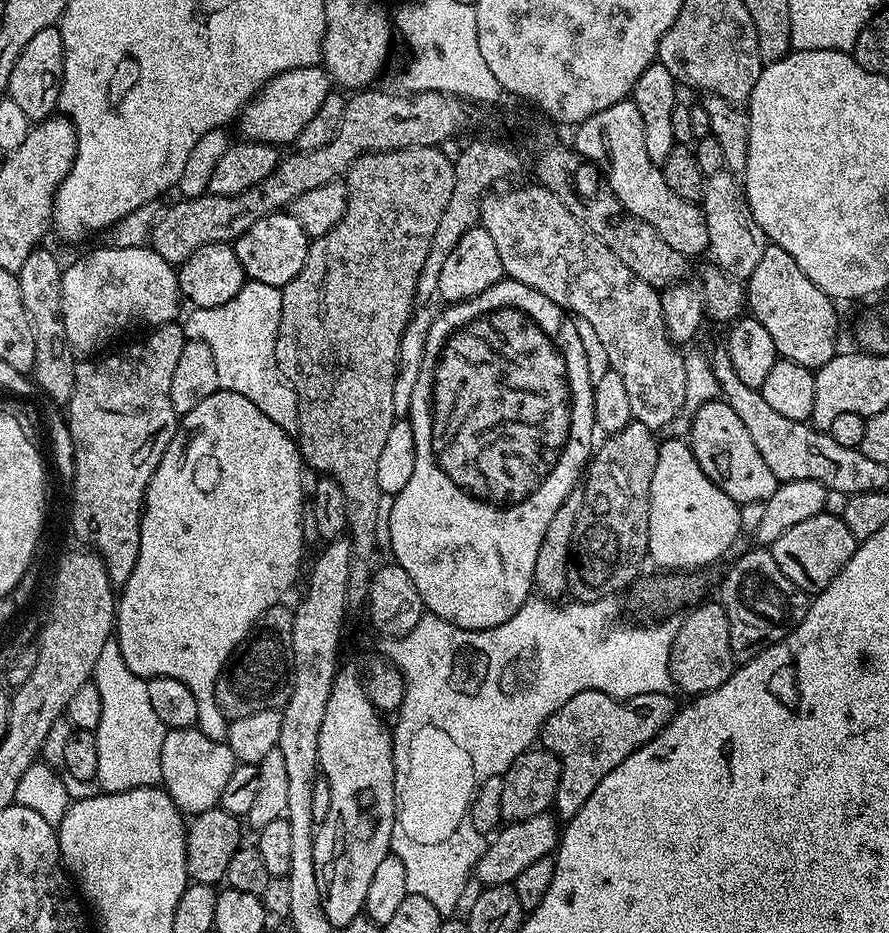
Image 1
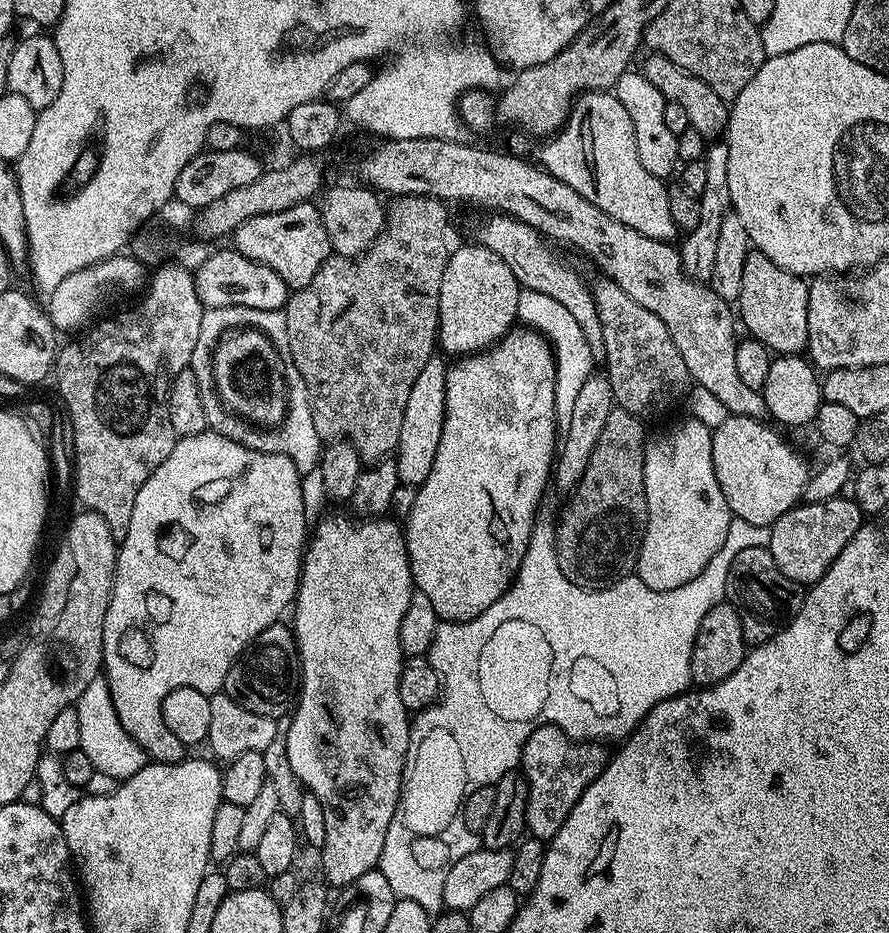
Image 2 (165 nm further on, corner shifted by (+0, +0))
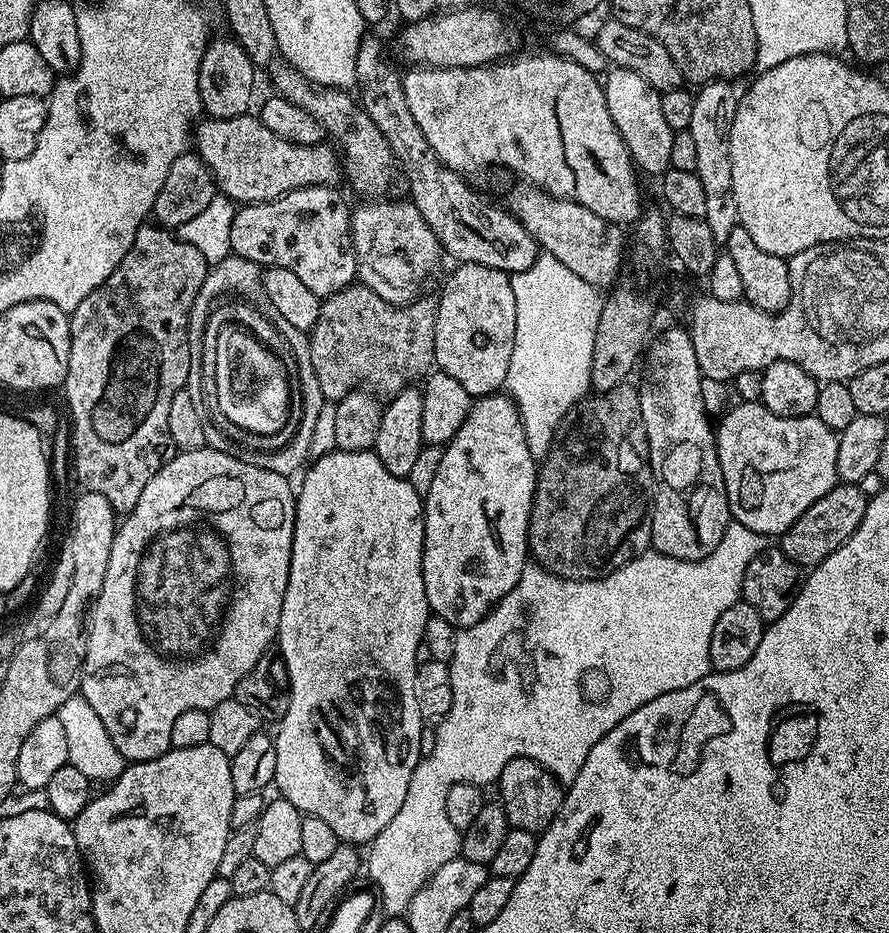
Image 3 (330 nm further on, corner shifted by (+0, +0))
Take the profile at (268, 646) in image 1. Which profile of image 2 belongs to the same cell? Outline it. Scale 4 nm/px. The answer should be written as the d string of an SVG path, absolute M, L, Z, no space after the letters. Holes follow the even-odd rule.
M284 622L266 626L266 630L253 638L239 658L226 669L225 676L228 677L222 684L223 691L234 698L238 706L246 706L246 710L254 710L254 714L287 717L293 711L300 690L300 654L291 627Z

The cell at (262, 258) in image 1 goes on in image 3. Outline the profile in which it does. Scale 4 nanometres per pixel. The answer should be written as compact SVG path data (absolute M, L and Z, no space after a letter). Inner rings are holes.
M326 184L310 186L270 202L243 205L233 218L231 251L265 269L290 270L318 297L341 292L357 274L350 204L336 190Z

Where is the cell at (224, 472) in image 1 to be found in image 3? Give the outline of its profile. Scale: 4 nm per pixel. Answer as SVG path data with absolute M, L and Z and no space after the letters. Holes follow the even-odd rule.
M207 446L189 452L177 451L161 466L158 474L154 474L154 478L146 482L146 490L142 490L138 506L134 506L134 510L123 517L122 523L116 529L102 590L92 601L86 616L86 650L79 695L84 696L94 709L94 714L102 718L102 726L106 726L110 742L118 746L125 761L153 760L169 751L172 748L170 732L178 716L188 708L210 710L218 706L218 702L233 699L238 682L242 682L242 678L246 678L246 674L254 670L254 662L258 662L258 658L269 655L271 648L268 647L271 644L273 647L277 639L282 618L282 602L286 598L290 574L296 492L289 477L274 474L274 470L262 470L262 466L254 466L239 455L232 455L231 451L219 452Z

